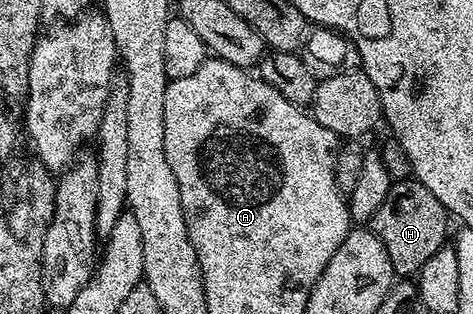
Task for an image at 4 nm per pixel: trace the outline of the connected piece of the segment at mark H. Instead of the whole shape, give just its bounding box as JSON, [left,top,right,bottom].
[371,177,450,277]

